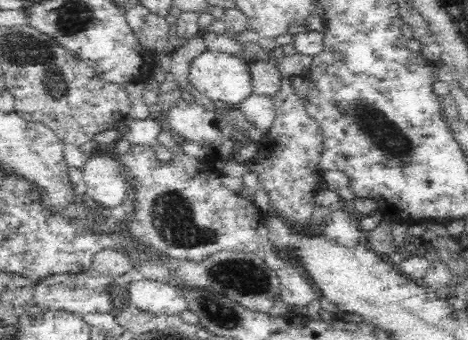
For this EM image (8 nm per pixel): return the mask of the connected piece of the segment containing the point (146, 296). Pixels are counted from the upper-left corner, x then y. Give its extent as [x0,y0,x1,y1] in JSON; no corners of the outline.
[127,280,188,315]

